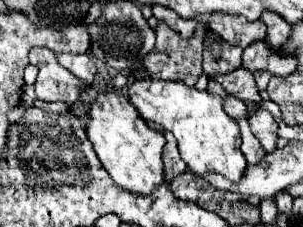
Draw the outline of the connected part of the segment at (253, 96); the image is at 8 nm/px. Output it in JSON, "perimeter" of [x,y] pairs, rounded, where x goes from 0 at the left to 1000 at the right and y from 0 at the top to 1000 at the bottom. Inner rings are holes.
{"perimeter":[[[785,295],[779,313],[719,339],[719,357],[733,366],[733,383],[739,383],[752,410],[779,419],[785,436],[858,454],[858,401],[851,401],[851,383],[845,383],[838,330],[832,330],[818,304]]]}

